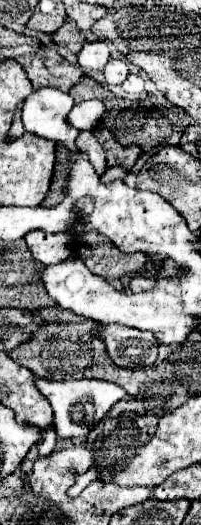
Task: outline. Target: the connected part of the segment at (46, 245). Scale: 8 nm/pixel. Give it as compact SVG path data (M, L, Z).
M32 231L26 237L28 249L32 251L34 259L44 265L62 263L72 255L70 247L70 235L68 233L44 233L44 231Z

